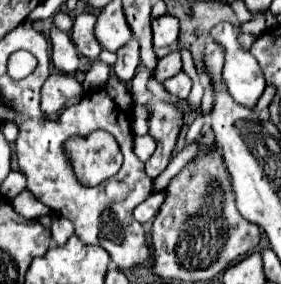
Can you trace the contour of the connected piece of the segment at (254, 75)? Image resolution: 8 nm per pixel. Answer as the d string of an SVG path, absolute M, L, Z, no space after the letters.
M219 24L211 30L215 42L225 48L225 66L223 66L223 80L227 82L227 90L233 100L241 106L255 108L257 100L265 90L265 76L257 64L257 60L243 52L231 24Z

